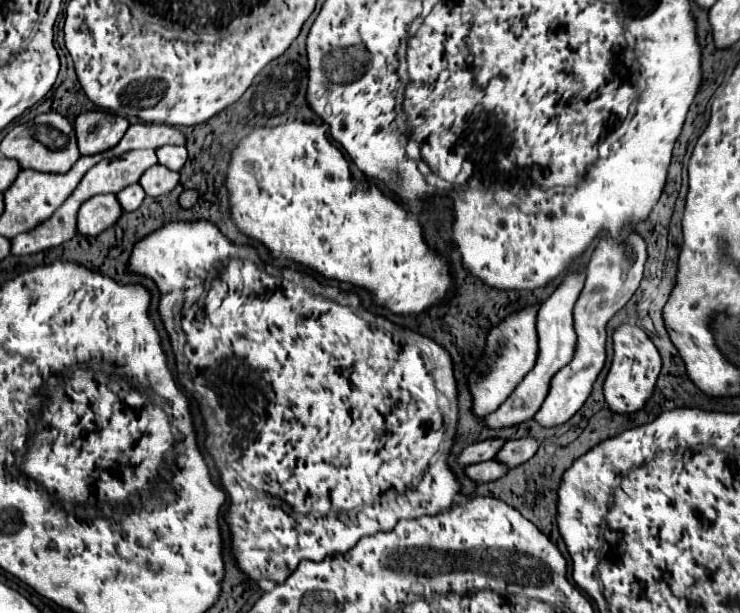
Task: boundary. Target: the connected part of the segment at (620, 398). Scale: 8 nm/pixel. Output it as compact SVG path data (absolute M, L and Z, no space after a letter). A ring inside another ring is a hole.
M621 325L613 333L613 361L611 369L605 377L603 391L607 405L617 413L633 413L645 405L645 401L651 397L659 369L661 369L661 357L647 337L647 333L635 325Z

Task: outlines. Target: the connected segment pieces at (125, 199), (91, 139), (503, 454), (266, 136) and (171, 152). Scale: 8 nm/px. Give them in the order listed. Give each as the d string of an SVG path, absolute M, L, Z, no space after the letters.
M135 183L135 185L129 185L123 191L119 191L117 199L119 199L119 203L125 211L135 211L135 209L141 207L141 203L145 199L145 191L139 183Z
M89 111L75 119L77 143L81 155L97 155L115 147L125 131L129 129L129 121L125 117L105 113L105 111Z
M521 437L521 439L515 439L515 441L507 441L503 445L503 449L497 453L495 459L501 459L509 467L517 467L517 465L529 461L537 453L537 449L539 449L537 439Z
M285 123L285 125L279 125L279 127L273 127L273 129L257 129L253 131L249 137L245 137L237 149L233 151L231 155L231 165L227 169L227 187L229 187L229 199L231 199L231 213L233 213L233 219L235 219L235 225L249 237L261 241L275 257L289 257L289 259L295 259L299 263L303 263L305 267L309 269L315 269L319 271L325 279L339 279L339 281L347 281L347 283L353 283L353 285L359 285L359 287L365 287L369 291L373 291L375 295L375 301L387 309L391 309L393 313L401 313L401 315L407 315L407 313L419 313L419 311L425 311L429 305L437 303L437 301L445 301L447 295L451 295L449 291L449 285L451 285L451 279L449 279L449 267L447 267L447 261L441 259L437 253L433 253L425 241L423 241L423 233L421 233L421 225L417 223L417 217L401 207L401 203L397 203L395 199L387 197L379 187L371 185L371 183L365 183L365 187L353 187L351 185L351 171L349 171L349 163L345 159L345 155L333 145L333 139L327 135L327 125L311 125L311 123Z
M165 145L165 147L157 149L157 157L159 157L159 163L169 167L171 171L181 171L183 165L187 163L187 149Z

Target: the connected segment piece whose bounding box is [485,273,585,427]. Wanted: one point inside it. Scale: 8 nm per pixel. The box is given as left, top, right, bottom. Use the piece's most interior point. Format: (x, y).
(557, 339)

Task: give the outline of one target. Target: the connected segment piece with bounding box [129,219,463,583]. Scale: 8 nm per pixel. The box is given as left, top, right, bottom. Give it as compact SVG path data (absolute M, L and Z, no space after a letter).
M207 219L171 221L163 225L161 229L149 233L147 237L143 237L133 247L133 253L129 257L129 271L135 275L153 279L153 283L157 285L161 293L159 317L167 329L167 335L171 339L171 349L177 357L179 383L183 385L187 397L191 397L199 405L199 415L205 423L205 433L207 433L205 447L209 449L215 461L219 485L229 493L231 505L225 511L225 525L229 527L231 555L235 559L237 569L249 581L269 579L275 583L283 583L289 577L289 573L297 569L297 563L303 559L323 561L327 555L333 555L333 551L341 551L341 553L349 551L365 535L373 535L379 531L391 531L399 519L417 519L423 515L435 515L453 505L455 497L463 489L461 481L457 479L457 475L451 471L447 463L431 463L431 459L439 453L439 447L447 431L447 419L445 419L441 401L447 399L451 403L453 423L457 423L455 417L459 413L453 359L443 345L439 345L437 341L421 333L413 333L411 329L399 327L383 315L379 317L371 315L371 321L369 321L367 317L353 311L353 307L341 301L333 301L321 293L315 293L303 281L297 281L297 283L279 281L277 287L273 287L273 279L277 277L269 275L265 269L259 269L253 261L237 257L237 249L231 249L229 239L221 233L217 225L213 225Z

